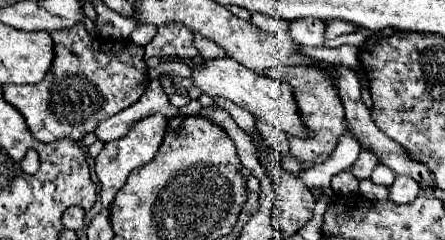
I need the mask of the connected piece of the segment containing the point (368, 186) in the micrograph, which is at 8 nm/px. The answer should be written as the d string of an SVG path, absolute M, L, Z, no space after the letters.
M371 179L361 181L359 191L361 191L365 197L369 197L369 199L387 199L387 195L389 195L389 187L377 185L377 183L373 183Z

